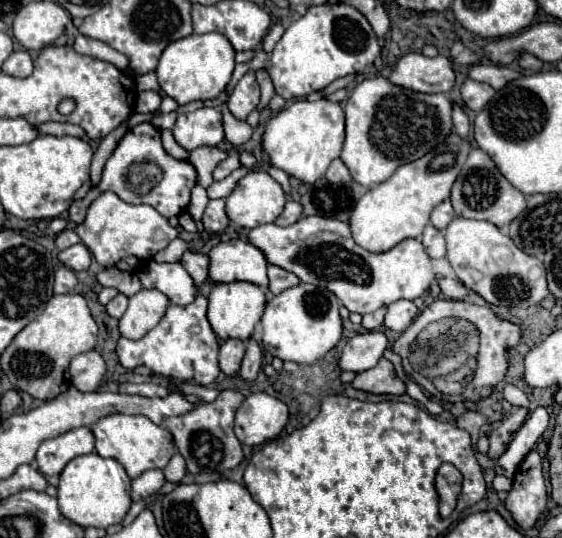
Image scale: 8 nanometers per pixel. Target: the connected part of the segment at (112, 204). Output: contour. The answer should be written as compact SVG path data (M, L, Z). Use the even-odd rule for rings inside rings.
M103 192L93 200L85 220L75 226L75 232L103 268L111 268L121 258L127 256L147 260L155 256L159 250L167 248L167 244L173 238L177 238L177 230L171 228L169 222L155 208L147 204L139 204L139 206L125 204L123 200L117 198L117 194L111 192Z

